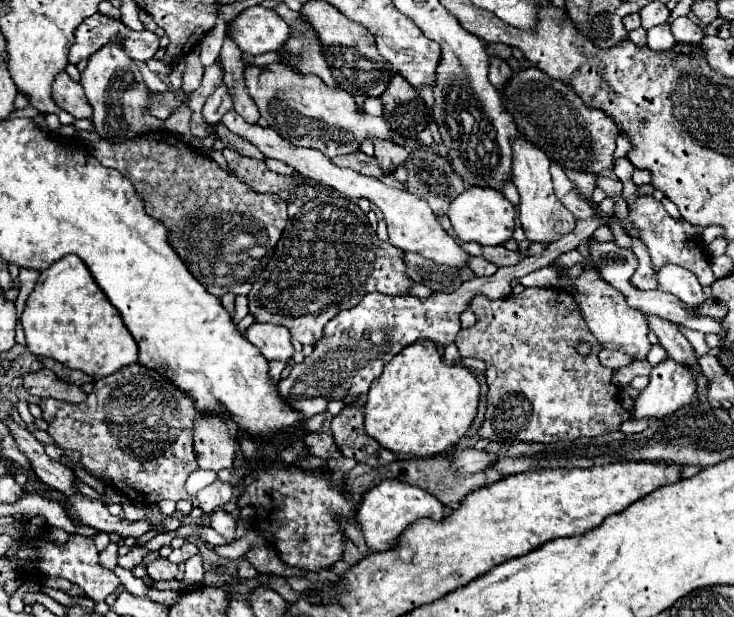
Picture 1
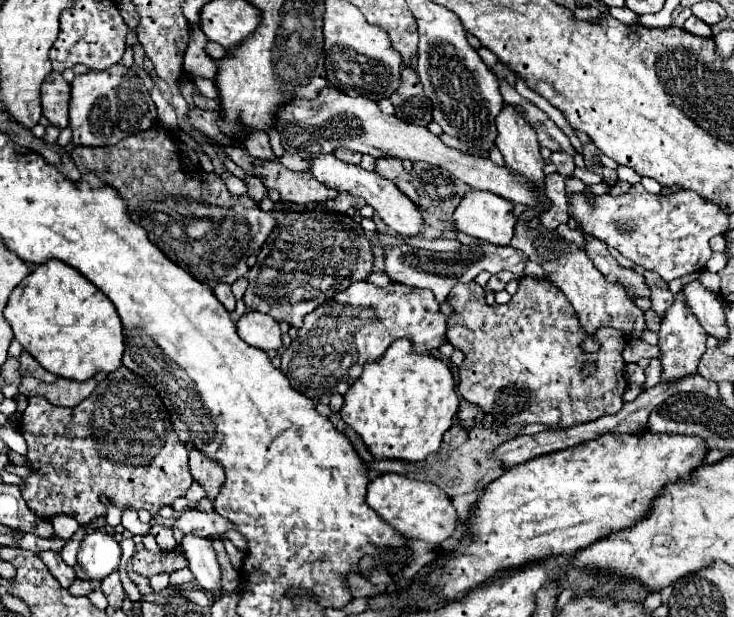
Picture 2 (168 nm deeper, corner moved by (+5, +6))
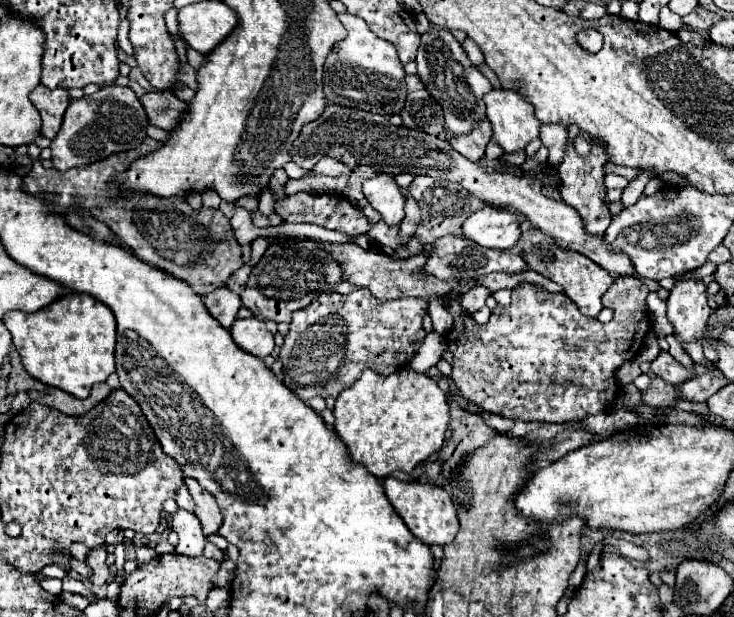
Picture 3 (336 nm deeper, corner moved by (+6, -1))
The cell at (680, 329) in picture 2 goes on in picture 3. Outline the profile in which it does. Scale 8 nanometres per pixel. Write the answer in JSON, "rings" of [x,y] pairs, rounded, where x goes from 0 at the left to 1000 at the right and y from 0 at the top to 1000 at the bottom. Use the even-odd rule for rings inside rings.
{"rings":[[[924,454],[907,489],[910,519],[926,558],[954,554],[967,512],[965,476],[956,454]]]}

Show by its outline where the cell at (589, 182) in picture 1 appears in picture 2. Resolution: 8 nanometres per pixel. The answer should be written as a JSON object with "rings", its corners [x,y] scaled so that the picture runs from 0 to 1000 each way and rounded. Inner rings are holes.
{"rings":[[[753,245],[751,261],[759,267],[759,274],[762,274],[762,280],[764,280],[767,287],[778,287],[778,277],[783,274],[783,264],[781,264],[781,254],[778,254],[775,248]]]}

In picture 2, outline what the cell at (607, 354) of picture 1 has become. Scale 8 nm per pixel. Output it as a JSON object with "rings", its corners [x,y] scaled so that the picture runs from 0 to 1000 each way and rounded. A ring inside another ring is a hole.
{"rings":[[[857,553],[851,569],[849,569],[849,582],[851,588],[868,588],[873,579],[881,579],[881,582],[898,582],[898,562],[890,562],[879,553]]]}

